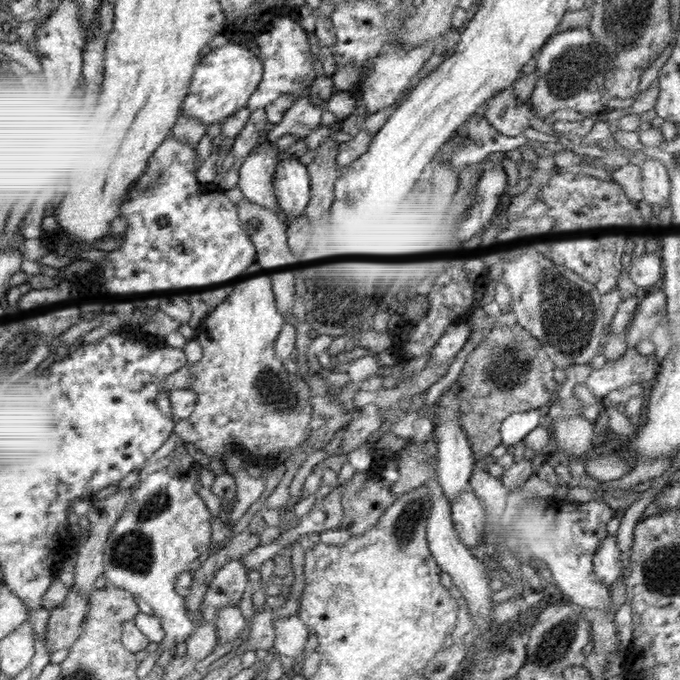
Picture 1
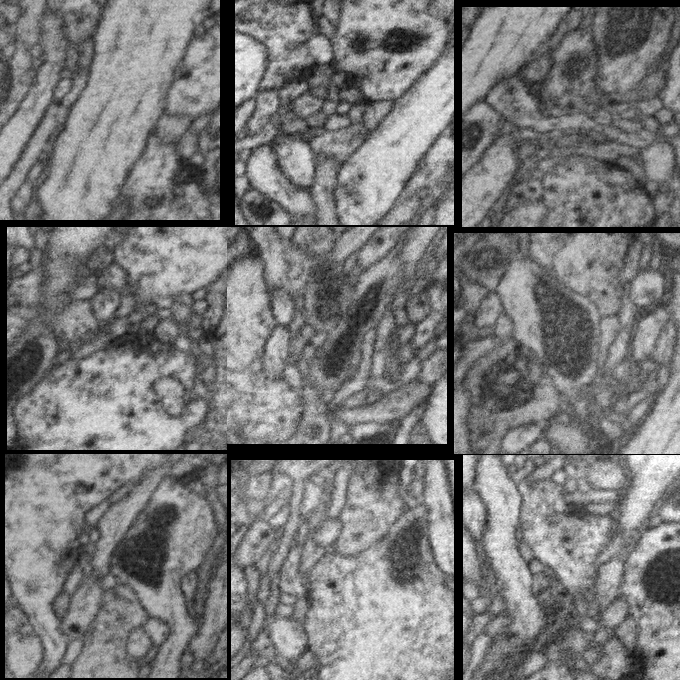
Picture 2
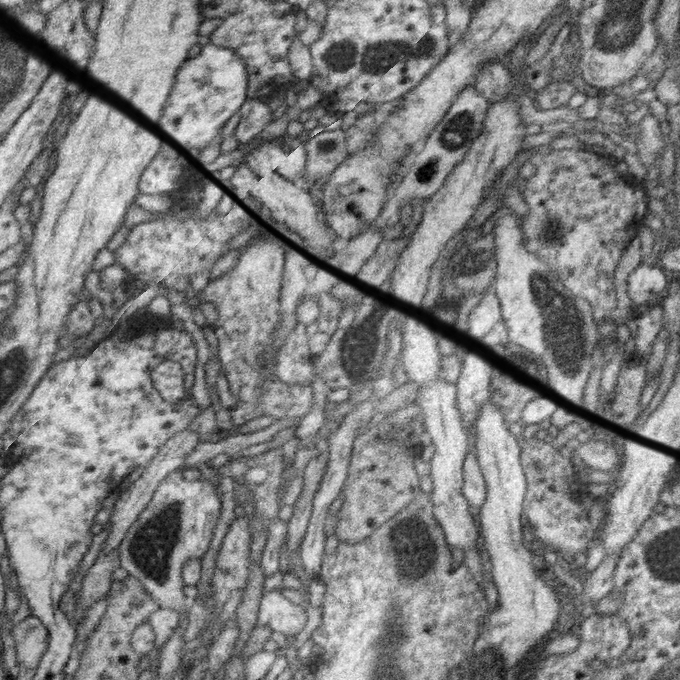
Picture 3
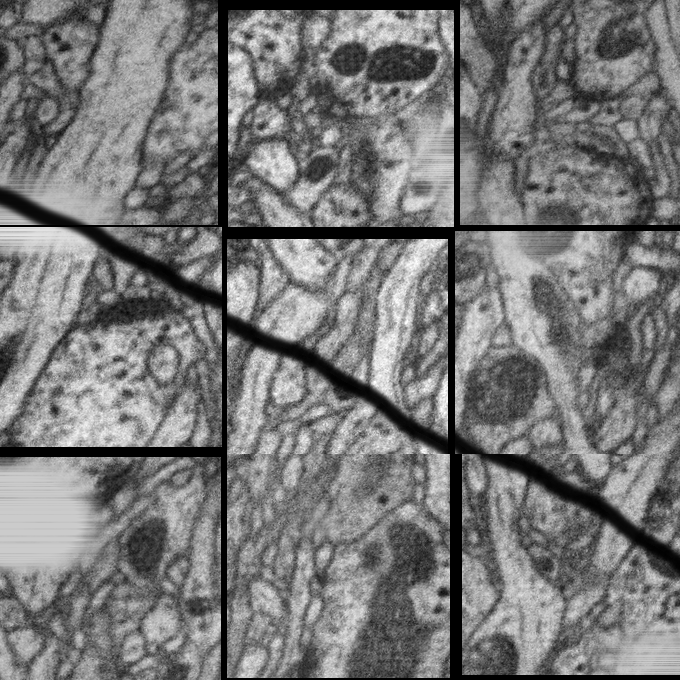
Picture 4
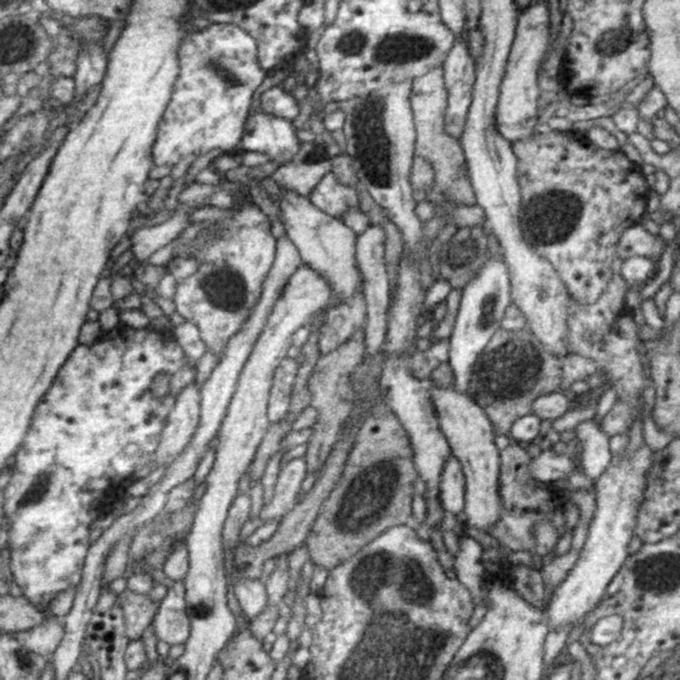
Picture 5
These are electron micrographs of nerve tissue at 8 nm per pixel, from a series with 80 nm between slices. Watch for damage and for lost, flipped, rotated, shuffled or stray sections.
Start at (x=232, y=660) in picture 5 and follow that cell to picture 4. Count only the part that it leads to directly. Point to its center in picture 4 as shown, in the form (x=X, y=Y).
(x=254, y=661)

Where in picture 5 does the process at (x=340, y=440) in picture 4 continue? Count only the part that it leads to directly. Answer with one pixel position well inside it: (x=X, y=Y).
(x=370, y=258)

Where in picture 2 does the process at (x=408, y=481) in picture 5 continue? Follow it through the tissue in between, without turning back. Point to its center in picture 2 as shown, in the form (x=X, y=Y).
(x=373, y=506)

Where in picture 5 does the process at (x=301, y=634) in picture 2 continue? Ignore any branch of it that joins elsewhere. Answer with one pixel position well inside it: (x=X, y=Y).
(x=253, y=597)

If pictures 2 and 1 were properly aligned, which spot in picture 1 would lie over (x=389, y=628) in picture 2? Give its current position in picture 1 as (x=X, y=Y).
(x=385, y=619)

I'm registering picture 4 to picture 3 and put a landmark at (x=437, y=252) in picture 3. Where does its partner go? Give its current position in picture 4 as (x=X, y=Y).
(x=429, y=266)

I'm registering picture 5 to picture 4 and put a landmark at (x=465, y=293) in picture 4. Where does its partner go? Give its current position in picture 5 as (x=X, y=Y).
(x=469, y=279)

